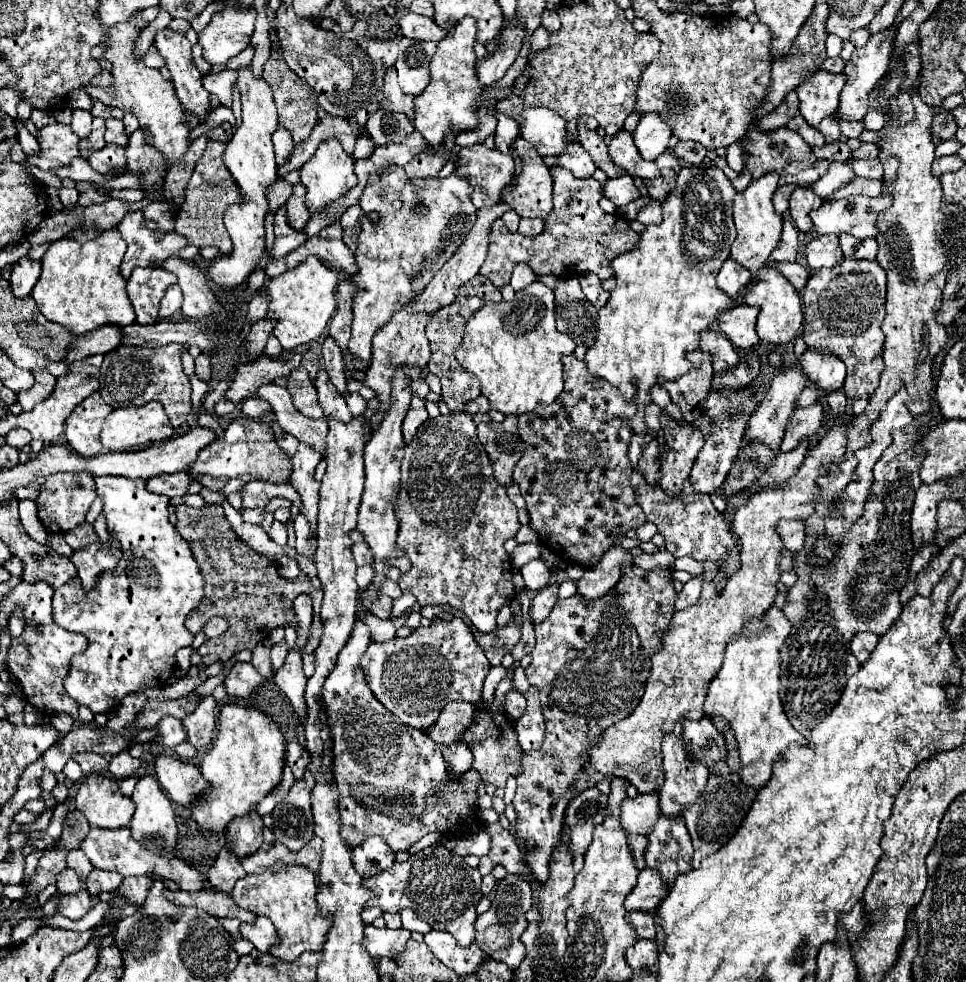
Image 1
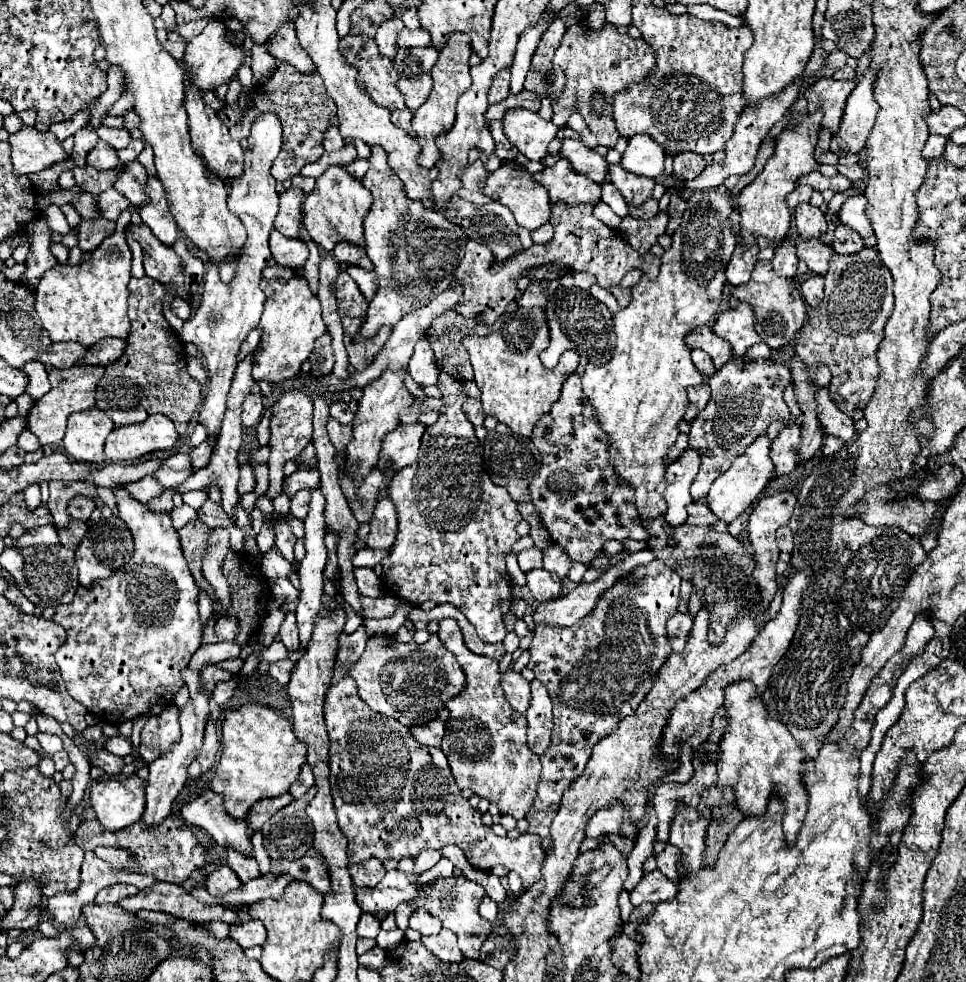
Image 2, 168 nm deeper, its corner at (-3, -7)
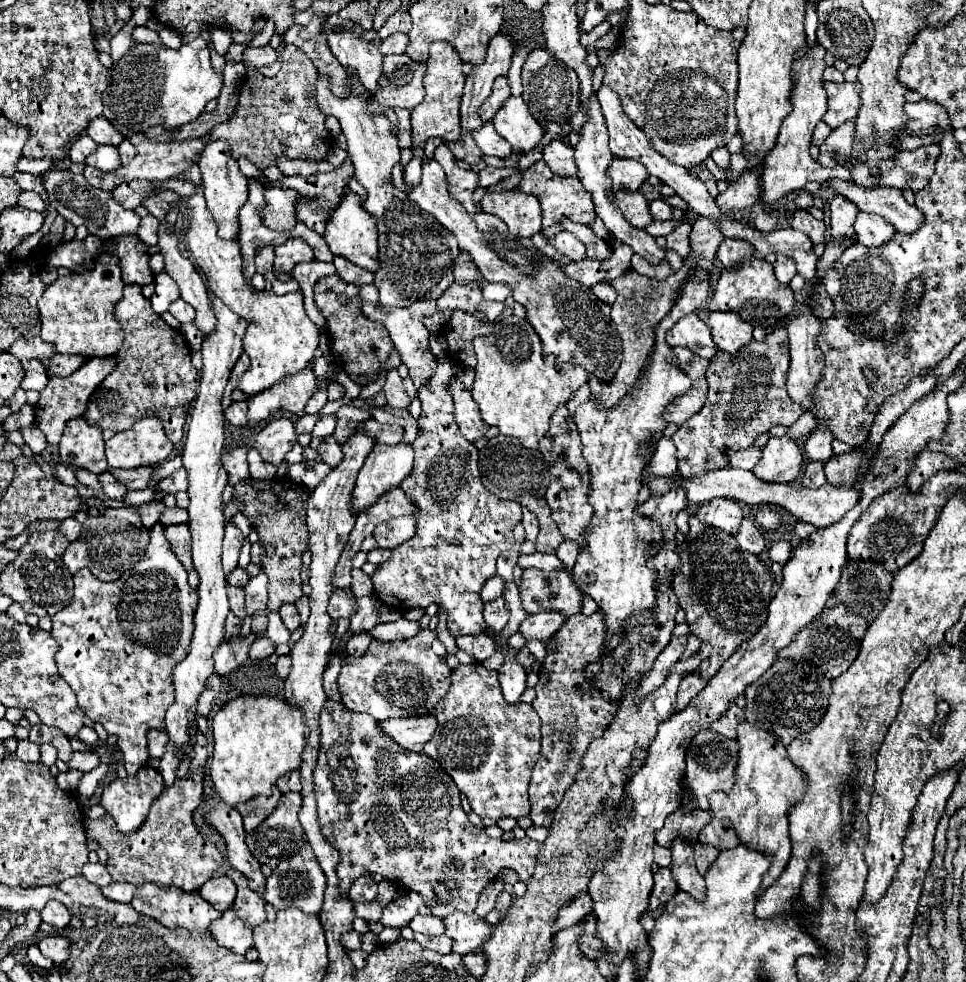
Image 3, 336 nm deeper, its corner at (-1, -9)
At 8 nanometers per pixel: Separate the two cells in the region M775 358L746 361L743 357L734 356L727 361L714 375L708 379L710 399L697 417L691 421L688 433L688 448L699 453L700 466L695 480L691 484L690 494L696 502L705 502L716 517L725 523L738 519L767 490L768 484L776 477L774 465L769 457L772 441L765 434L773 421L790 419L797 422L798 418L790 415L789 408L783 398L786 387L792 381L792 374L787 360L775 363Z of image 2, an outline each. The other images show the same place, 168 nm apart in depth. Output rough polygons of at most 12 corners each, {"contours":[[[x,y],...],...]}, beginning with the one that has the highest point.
{"contours":[[[734,356],[708,379],[691,421],[700,456],[690,487],[713,481],[773,421],[790,415],[785,359]],[[758,437],[713,481],[704,502],[731,523],[776,477]]]}

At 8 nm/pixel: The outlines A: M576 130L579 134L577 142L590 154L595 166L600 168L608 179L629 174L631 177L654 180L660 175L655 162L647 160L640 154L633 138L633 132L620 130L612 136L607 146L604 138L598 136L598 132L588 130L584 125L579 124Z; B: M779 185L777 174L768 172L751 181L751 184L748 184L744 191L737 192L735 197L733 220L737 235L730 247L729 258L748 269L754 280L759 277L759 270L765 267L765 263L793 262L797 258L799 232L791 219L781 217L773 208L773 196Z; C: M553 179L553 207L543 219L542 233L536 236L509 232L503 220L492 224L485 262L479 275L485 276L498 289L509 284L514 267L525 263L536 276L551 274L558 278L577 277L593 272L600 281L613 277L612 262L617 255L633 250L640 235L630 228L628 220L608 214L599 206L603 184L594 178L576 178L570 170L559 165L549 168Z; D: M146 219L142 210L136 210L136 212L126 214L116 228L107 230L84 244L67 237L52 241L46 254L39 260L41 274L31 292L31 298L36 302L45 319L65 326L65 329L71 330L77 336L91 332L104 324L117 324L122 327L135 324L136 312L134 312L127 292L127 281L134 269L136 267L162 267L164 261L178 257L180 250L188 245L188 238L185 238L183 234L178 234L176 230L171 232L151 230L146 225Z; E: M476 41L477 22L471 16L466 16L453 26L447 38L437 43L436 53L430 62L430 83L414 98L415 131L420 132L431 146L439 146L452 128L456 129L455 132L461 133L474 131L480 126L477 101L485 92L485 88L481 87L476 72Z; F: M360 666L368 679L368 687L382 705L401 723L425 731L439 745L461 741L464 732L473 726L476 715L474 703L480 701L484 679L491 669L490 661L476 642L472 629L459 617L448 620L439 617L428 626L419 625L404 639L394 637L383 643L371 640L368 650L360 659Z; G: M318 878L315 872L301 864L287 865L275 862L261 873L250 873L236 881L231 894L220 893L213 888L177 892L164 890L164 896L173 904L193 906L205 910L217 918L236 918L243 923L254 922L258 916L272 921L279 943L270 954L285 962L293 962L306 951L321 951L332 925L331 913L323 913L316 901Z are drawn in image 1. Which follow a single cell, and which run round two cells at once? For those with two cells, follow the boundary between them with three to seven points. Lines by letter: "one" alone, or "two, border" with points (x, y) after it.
A: two, border (608, 146), (607, 152), (609, 156), (627, 173)
B: two, border (784, 218), (782, 220), (779, 240), (769, 255), (769, 260)
C: one
D: two, border (117, 227), (126, 246), (119, 264), (119, 273), (126, 281)
E: one
F: two, border (473, 703), (460, 700), (450, 701), (439, 712), (435, 722), (425, 731)
G: two, border (231, 894), (231, 897), (241, 907), (252, 911), (257, 916)

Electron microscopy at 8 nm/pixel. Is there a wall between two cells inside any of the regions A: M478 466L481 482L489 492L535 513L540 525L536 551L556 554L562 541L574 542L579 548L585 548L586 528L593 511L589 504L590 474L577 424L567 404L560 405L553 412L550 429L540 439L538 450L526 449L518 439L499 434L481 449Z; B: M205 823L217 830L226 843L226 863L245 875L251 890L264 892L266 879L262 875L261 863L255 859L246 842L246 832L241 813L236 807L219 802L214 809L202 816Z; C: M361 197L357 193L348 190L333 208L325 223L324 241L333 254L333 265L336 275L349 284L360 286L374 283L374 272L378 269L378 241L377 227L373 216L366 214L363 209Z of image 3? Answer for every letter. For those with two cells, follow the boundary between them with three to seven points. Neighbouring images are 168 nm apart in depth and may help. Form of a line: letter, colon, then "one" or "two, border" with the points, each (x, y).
A: two, border (538, 450), (549, 473), (544, 500), (550, 508), (552, 520), (562, 540)
B: one
C: two, border (334, 256), (338, 255), (346, 258), (373, 272)

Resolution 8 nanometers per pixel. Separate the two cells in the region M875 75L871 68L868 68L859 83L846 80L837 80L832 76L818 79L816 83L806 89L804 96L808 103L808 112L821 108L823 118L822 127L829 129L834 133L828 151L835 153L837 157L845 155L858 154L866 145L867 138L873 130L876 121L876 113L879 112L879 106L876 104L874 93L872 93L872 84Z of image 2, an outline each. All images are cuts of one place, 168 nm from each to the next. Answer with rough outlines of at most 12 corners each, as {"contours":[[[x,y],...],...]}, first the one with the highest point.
{"contours":[[[868,68],[847,99],[828,151],[839,158],[865,147],[880,108]],[[818,79],[804,93],[808,112],[822,127],[839,132],[853,81]]]}

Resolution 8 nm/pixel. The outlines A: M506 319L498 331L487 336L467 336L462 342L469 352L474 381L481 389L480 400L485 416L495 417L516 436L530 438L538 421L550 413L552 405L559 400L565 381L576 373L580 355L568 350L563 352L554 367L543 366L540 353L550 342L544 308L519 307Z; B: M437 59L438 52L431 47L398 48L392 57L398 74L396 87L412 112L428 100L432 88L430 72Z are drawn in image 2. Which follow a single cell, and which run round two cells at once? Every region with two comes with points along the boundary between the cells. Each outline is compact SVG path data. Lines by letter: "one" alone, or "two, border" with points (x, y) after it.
A: one
B: one

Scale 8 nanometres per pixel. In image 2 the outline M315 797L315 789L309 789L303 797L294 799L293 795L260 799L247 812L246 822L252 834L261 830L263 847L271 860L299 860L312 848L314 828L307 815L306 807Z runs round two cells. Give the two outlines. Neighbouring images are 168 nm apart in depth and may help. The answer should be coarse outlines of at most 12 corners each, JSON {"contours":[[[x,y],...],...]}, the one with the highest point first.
{"contours":[[[315,789],[261,827],[271,860],[299,860],[314,828],[306,807]],[[293,795],[260,799],[246,816],[257,833],[273,814],[289,805]]]}

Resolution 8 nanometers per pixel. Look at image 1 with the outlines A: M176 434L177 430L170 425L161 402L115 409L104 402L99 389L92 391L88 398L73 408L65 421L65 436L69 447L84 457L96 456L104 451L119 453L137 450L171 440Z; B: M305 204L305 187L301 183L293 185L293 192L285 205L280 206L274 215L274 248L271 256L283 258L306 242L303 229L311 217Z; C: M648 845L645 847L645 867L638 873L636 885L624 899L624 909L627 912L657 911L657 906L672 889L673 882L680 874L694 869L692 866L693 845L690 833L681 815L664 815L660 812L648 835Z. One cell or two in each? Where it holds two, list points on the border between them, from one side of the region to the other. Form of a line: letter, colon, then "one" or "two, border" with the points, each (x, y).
A: two, border (115, 409), (104, 419), (99, 434), (100, 443), (104, 450)
B: two, border (285, 205), (287, 221), (295, 229), (302, 231)
C: two, border (645, 867), (654, 870), (669, 888)

